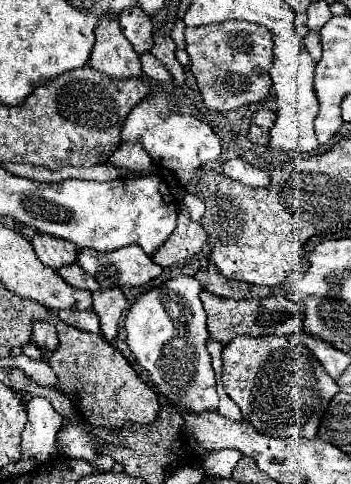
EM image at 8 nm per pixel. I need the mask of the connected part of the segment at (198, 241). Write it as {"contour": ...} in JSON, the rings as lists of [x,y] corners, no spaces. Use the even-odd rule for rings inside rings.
{"contour":[[[180,205],[177,216],[177,228],[173,234],[167,238],[167,242],[153,252],[153,262],[159,266],[171,266],[175,262],[183,262],[189,256],[197,254],[203,246],[207,244],[207,234],[197,224],[191,220],[187,210]]]}

